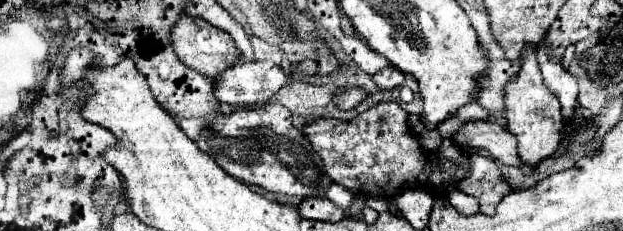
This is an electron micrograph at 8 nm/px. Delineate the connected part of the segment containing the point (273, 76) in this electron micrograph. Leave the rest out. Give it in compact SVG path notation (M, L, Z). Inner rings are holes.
M304 58L302 62L296 64L296 68L292 72L284 72L282 66L270 62L270 60L262 60L262 62L238 62L232 68L228 68L216 82L216 96L222 102L228 104L246 104L246 106L254 106L254 104L266 104L280 88L284 88L288 82L292 80L302 80L302 82L312 82L320 72L318 62Z

